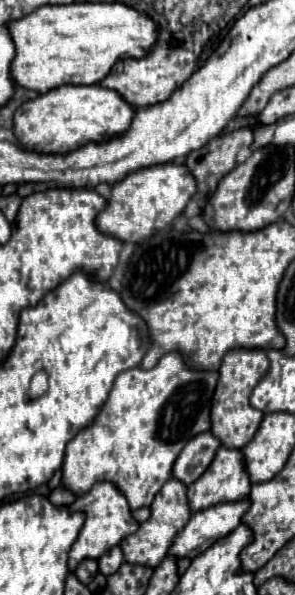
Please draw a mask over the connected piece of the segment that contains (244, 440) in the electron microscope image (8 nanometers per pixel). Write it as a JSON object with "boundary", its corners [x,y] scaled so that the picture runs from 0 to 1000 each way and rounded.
{"boundary":[[[797,585],[763,595],[756,612],[742,618],[742,645],[715,679],[715,713],[722,713],[715,726],[749,739],[756,750],[817,756],[851,743],[871,719],[885,716],[898,696],[844,679],[844,666],[905,622],[912,622],[912,602],[885,585]]]}

